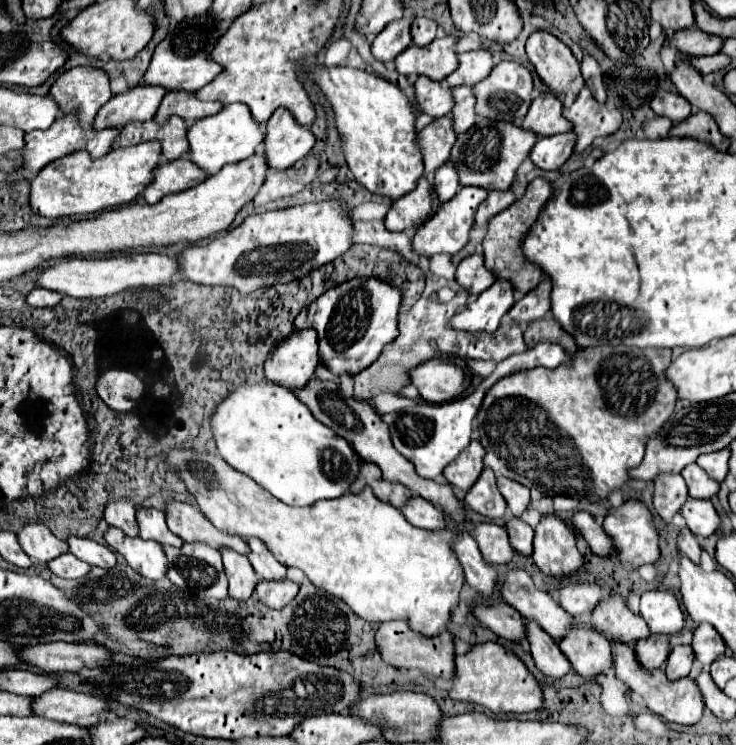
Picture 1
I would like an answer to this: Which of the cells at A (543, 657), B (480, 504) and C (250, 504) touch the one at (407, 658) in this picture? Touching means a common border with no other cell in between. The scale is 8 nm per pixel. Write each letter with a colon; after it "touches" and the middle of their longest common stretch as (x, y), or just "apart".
A: apart
B: apart
C: touches (412, 629)

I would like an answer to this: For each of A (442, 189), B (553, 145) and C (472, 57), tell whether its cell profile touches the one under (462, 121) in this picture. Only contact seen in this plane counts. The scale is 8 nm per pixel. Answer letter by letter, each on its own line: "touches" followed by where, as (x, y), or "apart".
A: apart
B: apart
C: touches (462, 85)

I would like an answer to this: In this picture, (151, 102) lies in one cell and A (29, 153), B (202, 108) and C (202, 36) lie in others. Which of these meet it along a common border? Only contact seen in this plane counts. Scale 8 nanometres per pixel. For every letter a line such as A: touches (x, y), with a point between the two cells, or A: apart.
A: touches (105, 127)
B: touches (159, 104)
C: touches (155, 84)

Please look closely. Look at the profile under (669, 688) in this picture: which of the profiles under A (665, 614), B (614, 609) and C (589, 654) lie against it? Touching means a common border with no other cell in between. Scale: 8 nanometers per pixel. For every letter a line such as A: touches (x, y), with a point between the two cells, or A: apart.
A: apart
B: touches (620, 641)
C: touches (611, 651)

